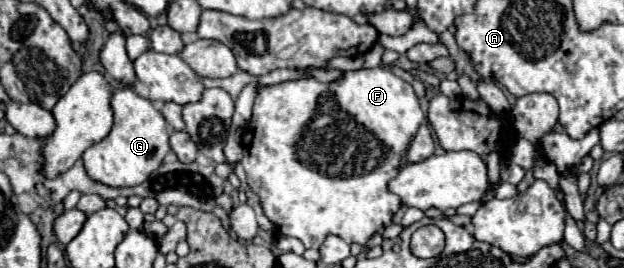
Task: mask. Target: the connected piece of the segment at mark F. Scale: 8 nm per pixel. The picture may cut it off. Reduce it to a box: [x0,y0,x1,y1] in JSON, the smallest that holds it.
[241,66,427,248]

